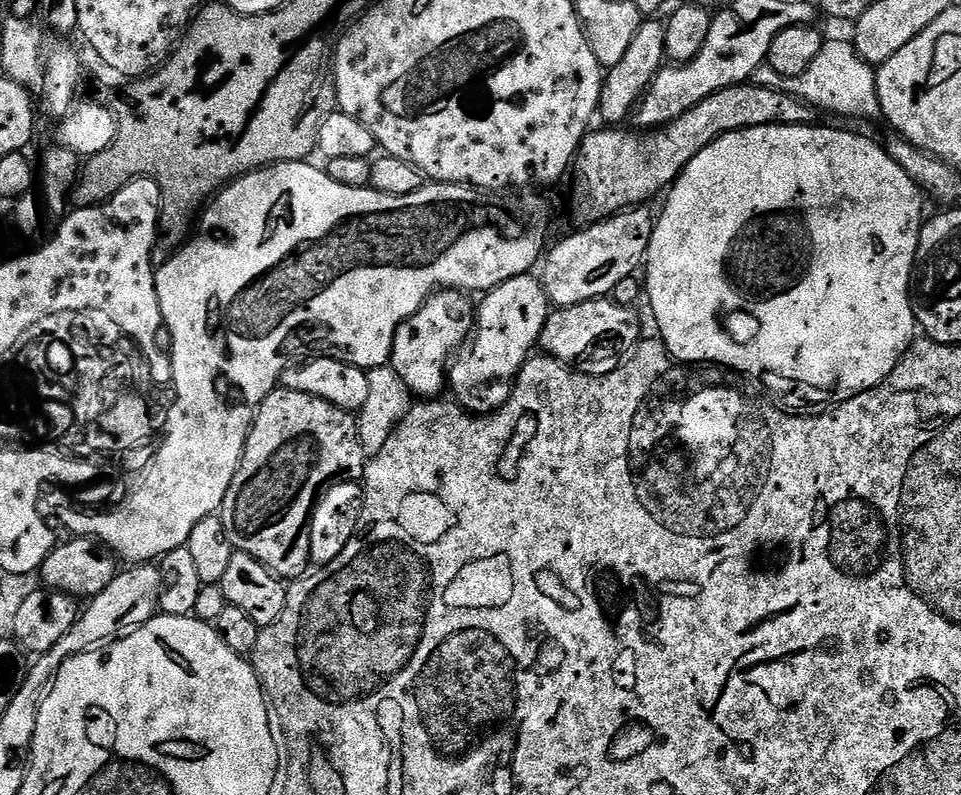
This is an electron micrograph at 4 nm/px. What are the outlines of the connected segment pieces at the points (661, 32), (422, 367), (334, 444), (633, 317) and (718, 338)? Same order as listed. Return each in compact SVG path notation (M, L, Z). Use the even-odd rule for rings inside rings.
M648 18L641 23L640 29L638 30L638 34L634 34L634 42L630 45L629 49L626 50L626 54L622 59L618 61L618 66L614 66L613 68L607 69L606 75L603 77L601 86L600 86L600 107L598 109L598 116L599 119L604 119L603 122L605 125L608 126L620 126L623 125L623 120L633 115L636 111L636 105L640 103L640 99L644 97L644 91L647 90L647 88L650 86L650 82L652 79L658 75L660 72L660 69L665 67L666 64L666 57L664 55L664 51L666 50L666 30L664 29L665 21L663 19L660 20L660 18Z
M441 290L432 293L424 305L409 320L398 326L392 343L390 367L402 380L408 391L420 398L436 398L446 388L448 355L469 339L474 328L474 304L460 290Z
M278 386L260 403L260 409L252 420L248 441L240 459L234 482L226 490L226 498L218 513L222 526L226 526L226 538L230 538L233 549L258 558L266 570L270 570L285 582L295 582L310 568L311 538L306 529L318 497L325 490L340 483L359 481L364 474L366 457L359 444L357 417L344 412L322 398L295 392Z
M612 298L556 308L544 324L539 347L553 360L585 372L588 376L605 376L623 364L642 339L640 316L636 311L635 307L616 304Z
M767 124L766 126L754 126L737 132L727 132L714 142L710 142L710 146L706 146L694 158L690 158L690 162L682 170L682 174L677 178L675 184L667 189L666 197L668 196L668 201L665 202L660 216L658 212L655 217L646 257L648 273L642 276L642 284L646 289L646 302L648 298L648 304L652 307L652 316L656 319L656 328L660 331L657 332L659 339L664 341L664 345L668 348L668 353L672 355L673 361L689 366L719 366L724 370L733 368L736 372L745 372L746 375L761 380L770 391L777 392L780 396L789 396L792 400L805 400L808 404L835 406L882 383L892 373L894 366L898 366L898 362L906 354L906 350L912 345L912 341L917 339L918 325L916 315L912 313L910 289L912 287L912 267L916 261L920 228L926 219L926 211L924 212L926 196L925 193L921 192L919 184L910 178L910 174L906 174L906 170L902 170L902 166L898 166L898 162L894 162L894 158L890 158L887 147L883 143L875 144L870 137L859 136L856 132L843 132L840 128L820 127L810 124L803 124L802 126Z

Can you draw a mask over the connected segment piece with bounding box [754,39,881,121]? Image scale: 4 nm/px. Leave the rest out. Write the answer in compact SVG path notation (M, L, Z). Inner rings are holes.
M829 39L818 50L818 58L810 62L806 74L786 78L778 70L761 66L756 71L755 83L782 90L791 96L799 96L805 104L811 104L821 113L833 112L836 116L853 116L856 120L881 119L878 90L876 89L876 68L864 61L858 54L855 43ZM824 111L824 112L823 112Z

